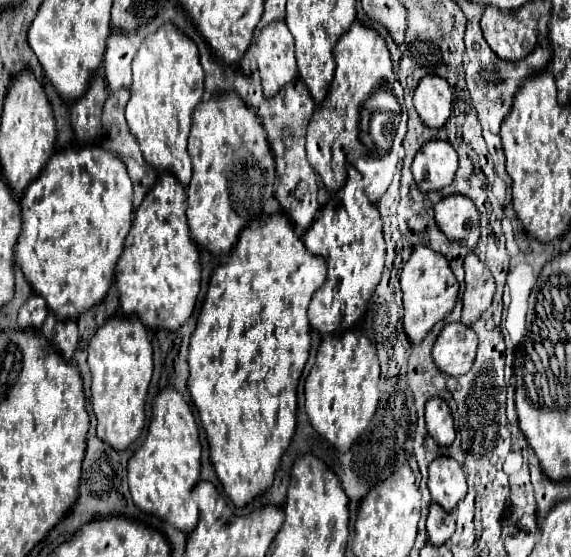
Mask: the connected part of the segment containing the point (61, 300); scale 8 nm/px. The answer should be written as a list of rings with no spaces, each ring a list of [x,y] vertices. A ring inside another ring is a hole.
[[[86,143],[62,149],[52,155],[42,175],[24,191],[20,207],[22,233],[16,243],[16,265],[22,269],[32,289],[46,299],[50,311],[58,317],[78,319],[82,311],[104,299],[132,223],[132,183],[126,175],[126,165],[118,155],[100,145]]]

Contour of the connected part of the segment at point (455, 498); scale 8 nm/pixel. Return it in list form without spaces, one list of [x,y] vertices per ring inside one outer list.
[[[448,457],[436,459],[430,465],[428,489],[430,489],[432,499],[444,511],[450,513],[466,497],[466,475],[454,459],[448,459]]]

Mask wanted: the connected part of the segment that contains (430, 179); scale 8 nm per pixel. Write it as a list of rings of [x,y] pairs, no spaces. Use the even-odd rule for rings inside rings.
[[[430,141],[418,151],[410,169],[414,183],[422,193],[440,191],[454,181],[458,157],[448,141]]]

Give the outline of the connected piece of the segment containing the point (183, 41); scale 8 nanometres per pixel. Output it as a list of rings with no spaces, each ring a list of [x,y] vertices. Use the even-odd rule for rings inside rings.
[[[164,23],[156,33],[146,35],[140,51],[132,61],[134,83],[126,105],[126,121],[132,135],[138,139],[142,155],[158,171],[174,173],[180,183],[188,185],[192,163],[186,149],[190,113],[204,95],[204,71],[196,43],[174,23]]]

